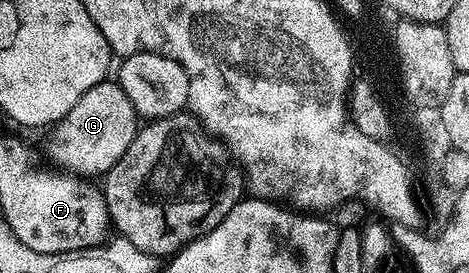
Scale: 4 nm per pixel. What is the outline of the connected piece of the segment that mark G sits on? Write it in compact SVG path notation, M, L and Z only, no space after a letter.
M104 81L93 85L93 89L89 89L89 93L85 93L81 97L81 101L77 101L77 105L73 105L73 109L69 109L67 116L54 124L55 136L51 139L51 155L59 162L56 164L69 173L80 177L95 177L91 175L103 177L106 176L110 167L117 165L117 161L121 161L121 157L125 157L125 149L129 149L129 145L133 145L133 137L138 133L140 126L141 116L135 110L133 101L129 101L129 97L125 97L125 89L121 89L118 82Z

